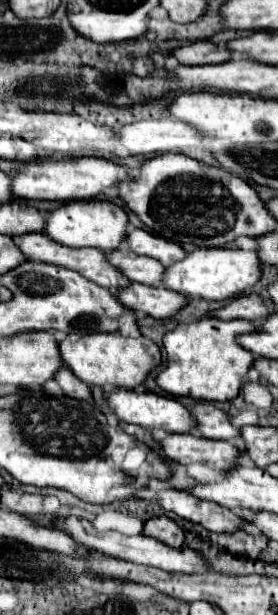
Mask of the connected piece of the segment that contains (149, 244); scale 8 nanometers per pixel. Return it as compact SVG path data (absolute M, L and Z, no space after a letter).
M141 228L129 230L123 244L127 244L129 250L135 252L135 254L159 260L163 266L169 266L169 264L177 262L177 258L181 258L181 254L185 254L183 248L177 246L175 242L157 238L157 236L149 234L149 232L141 230Z

